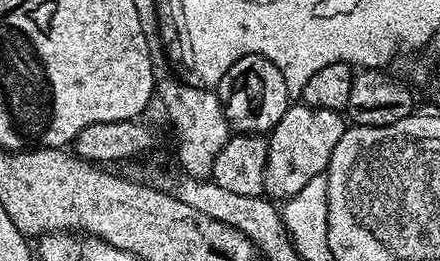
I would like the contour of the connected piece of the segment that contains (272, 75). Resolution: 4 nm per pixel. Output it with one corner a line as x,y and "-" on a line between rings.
243,56
221,78
217,93
230,127
239,134
267,134
281,122
289,107
285,78
264,56

